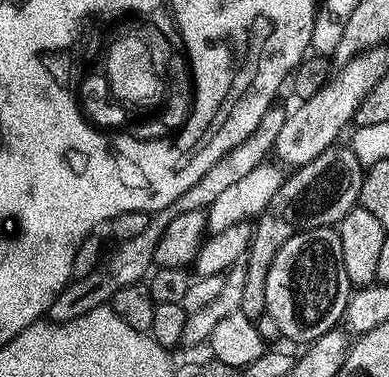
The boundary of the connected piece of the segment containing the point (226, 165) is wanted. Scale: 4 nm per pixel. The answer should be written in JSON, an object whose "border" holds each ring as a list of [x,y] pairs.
{"border":[[[280,105],[271,107],[262,117],[262,121],[258,121],[258,129],[254,129],[254,133],[248,135],[242,145],[238,145],[230,153],[223,155],[217,163],[210,165],[208,172],[194,185],[190,185],[190,189],[186,189],[186,193],[182,193],[182,197],[178,197],[168,207],[163,207],[160,211],[155,212],[149,218],[146,229],[142,229],[142,233],[138,237],[130,237],[130,241],[116,243],[113,246],[112,256],[109,259],[107,256],[101,266],[86,273],[86,277],[73,279],[68,286],[64,287],[62,293],[58,293],[58,297],[54,297],[47,318],[54,323],[69,323],[90,313],[90,309],[98,309],[111,304],[112,298],[120,289],[139,284],[153,270],[154,249],[162,233],[166,231],[166,225],[170,225],[170,221],[174,221],[174,217],[178,217],[178,213],[204,211],[229,185],[235,185],[241,177],[247,177],[253,169],[258,169],[268,159],[267,155],[273,154],[278,141],[278,133],[282,130],[285,118],[286,111],[283,111]]]}

